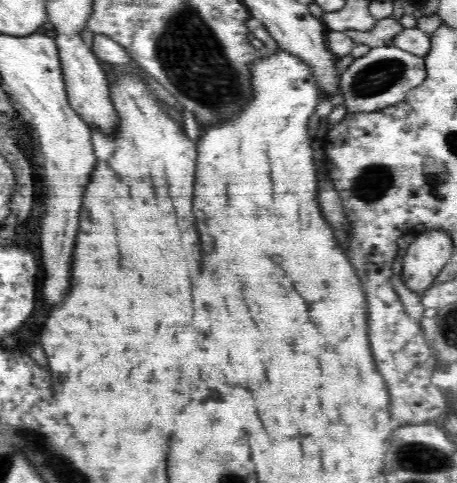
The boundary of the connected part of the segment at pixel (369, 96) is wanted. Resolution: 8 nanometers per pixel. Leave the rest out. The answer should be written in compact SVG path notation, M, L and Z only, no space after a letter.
M394 45L371 48L366 55L354 57L353 62L341 73L340 88L345 98L343 105L347 113L377 112L404 100L407 92L422 84L425 78L424 57Z

